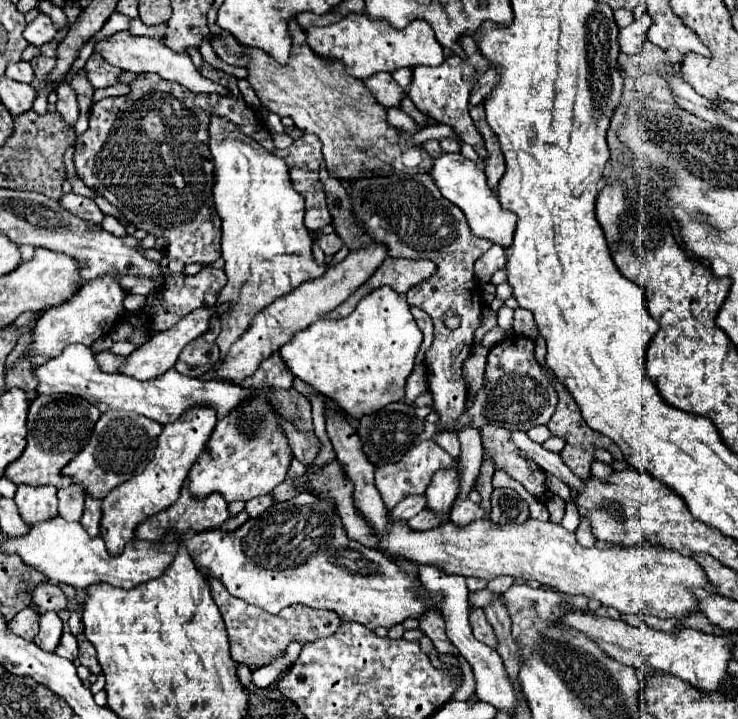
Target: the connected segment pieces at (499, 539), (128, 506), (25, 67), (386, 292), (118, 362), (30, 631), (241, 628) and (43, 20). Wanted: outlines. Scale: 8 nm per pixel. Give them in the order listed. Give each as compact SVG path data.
M332 460L324 468L310 476L308 490L320 492L336 500L342 524L352 540L364 542L366 546L384 550L390 556L402 556L416 564L434 564L450 574L476 576L492 580L496 576L520 576L524 580L536 580L542 586L550 586L564 594L584 594L596 598L602 606L612 606L620 614L652 614L658 618L682 620L698 610L698 598L690 588L704 588L710 594L718 594L718 588L706 580L706 574L690 556L654 548L652 544L640 544L640 548L612 546L608 550L582 548L572 532L566 532L560 524L526 520L524 524L498 526L490 520L476 520L468 528L458 528L450 522L426 532L414 532L406 528L402 520L390 520L390 532L382 540L370 536L366 520L354 512L352 484L344 478L342 466Z
M196 406L196 408L186 410L176 422L170 422L164 426L162 434L158 436L156 454L150 460L150 464L144 468L144 472L136 474L134 478L126 480L124 484L120 484L118 488L106 494L106 498L102 500L104 516L100 522L100 534L104 536L104 542L110 554L122 552L124 544L134 538L136 526L142 520L146 520L146 516L152 516L160 512L162 508L168 508L170 504L174 504L194 460L206 446L206 440L210 438L210 432L214 430L216 420L218 418L216 418L214 408Z
M22 60L16 64L10 64L6 68L6 76L10 76L16 82L34 82L34 72L30 62L22 62Z
M382 286L368 296L364 296L356 310L340 320L316 320L306 330L292 336L288 344L280 348L280 356L294 376L310 384L314 390L330 396L334 402L342 404L352 418L376 412L390 402L400 402L404 398L404 384L414 368L414 356L422 344L422 332L410 314L410 306L404 296L396 290Z
M106 350L106 352L98 352L98 362L102 364L102 370L118 372L126 364L126 358L124 356L114 356Z
M24 608L20 610L12 620L10 620L10 630L26 640L32 640L38 634L38 626L40 626L40 612L36 612L34 608Z
M206 576L210 588L212 588L212 598L218 604L226 630L228 630L228 642L230 642L230 656L234 662L242 662L248 664L250 668L262 668L270 662L274 662L276 658L284 656L286 648L290 642L312 642L318 638L324 638L326 634L334 634L340 620L336 612L330 610L318 610L318 608L310 608L304 604L294 604L284 608L282 612L268 614L262 608L250 606L244 600L238 600L234 596L228 594L226 586L214 578L214 576Z
M38 14L32 22L28 22L28 26L24 30L24 38L34 46L50 42L54 36L56 36L56 28L54 28L50 16L46 16L46 14Z

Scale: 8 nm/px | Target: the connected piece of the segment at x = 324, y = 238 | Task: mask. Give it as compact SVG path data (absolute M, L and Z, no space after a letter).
M320 234L316 240L314 240L322 250L324 250L324 254L336 254L338 250L340 250L340 246L342 246L342 240L340 240L340 236L338 234Z

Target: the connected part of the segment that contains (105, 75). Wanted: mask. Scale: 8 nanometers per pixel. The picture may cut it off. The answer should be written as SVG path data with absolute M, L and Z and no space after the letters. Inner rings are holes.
M94 52L94 54L90 56L90 60L86 62L84 70L86 70L88 82L90 82L94 88L106 88L106 86L118 84L118 80L120 80L120 68L110 66L110 64L102 58L102 54L98 54L98 52Z

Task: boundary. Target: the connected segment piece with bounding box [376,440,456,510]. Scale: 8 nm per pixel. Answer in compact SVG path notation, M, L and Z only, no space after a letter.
M426 440L416 444L410 452L406 452L406 456L398 462L398 464L386 464L382 468L376 470L376 488L386 504L386 508L394 508L402 498L406 496L414 496L414 494L424 494L424 490L428 488L432 476L438 470L446 470L452 468L456 464L456 458L452 458L446 450L442 450L434 440Z

